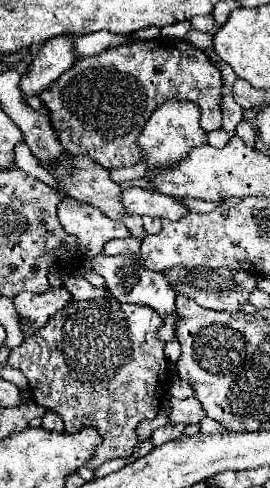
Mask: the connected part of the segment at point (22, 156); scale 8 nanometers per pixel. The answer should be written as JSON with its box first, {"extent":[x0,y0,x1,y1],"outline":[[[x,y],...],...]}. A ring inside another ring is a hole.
{"extent":[16,141,58,189],"outline":[[[18,141],[18,143],[16,143],[16,165],[18,165],[22,171],[30,173],[32,177],[44,181],[46,185],[58,189],[58,181],[56,181],[44,167],[38,165],[36,157],[30,153],[30,149],[28,149],[28,145],[26,145],[24,141]]]}

